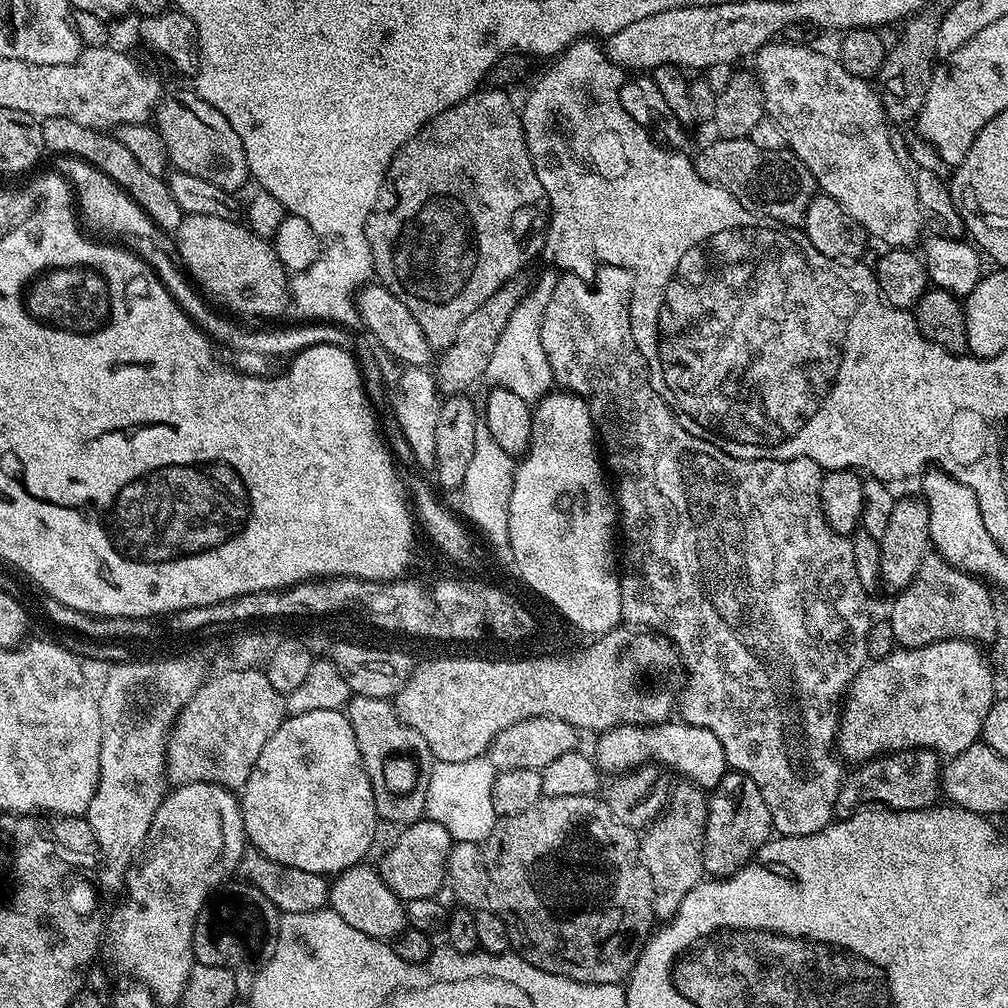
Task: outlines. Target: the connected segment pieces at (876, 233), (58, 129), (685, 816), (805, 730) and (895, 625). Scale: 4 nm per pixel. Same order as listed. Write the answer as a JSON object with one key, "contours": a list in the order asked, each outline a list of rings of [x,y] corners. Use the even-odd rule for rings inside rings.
{"contours":[[[[773,42],[768,44],[764,48],[761,48],[754,57],[754,63],[756,63],[756,65],[754,65],[756,79],[760,81],[762,94],[764,95],[764,111],[767,112],[768,109],[772,108],[772,111],[770,111],[768,115],[771,116],[772,119],[780,116],[777,122],[778,126],[782,126],[782,130],[786,130],[788,148],[801,162],[804,163],[808,160],[808,163],[805,164],[806,167],[812,164],[810,174],[816,179],[819,191],[823,193],[823,195],[834,198],[834,202],[838,202],[842,206],[842,210],[846,210],[846,214],[850,214],[850,218],[854,218],[854,222],[858,222],[864,227],[865,232],[868,233],[873,241],[881,240],[882,243],[888,244],[884,246],[887,246],[889,249],[911,249],[913,247],[912,243],[920,236],[920,218],[922,219],[922,211],[916,194],[913,173],[911,171],[908,173],[906,164],[895,157],[894,139],[892,140],[891,134],[888,133],[890,124],[884,114],[881,93],[877,91],[869,81],[858,78],[854,74],[850,74],[850,70],[846,70],[841,66],[839,59],[837,59],[835,55],[827,56],[824,52],[815,52],[814,49],[807,48],[804,42],[779,43],[780,42]]],[[[43,117],[40,120],[42,142],[49,153],[56,156],[76,156],[96,167],[102,174],[109,176],[126,195],[147,214],[153,225],[157,224],[162,231],[174,234],[184,221],[185,213],[174,200],[168,189],[167,179],[150,174],[138,163],[137,159],[126,150],[126,146],[117,138],[99,128],[87,128],[82,122],[70,122],[70,118]]],[[[680,782],[666,807],[643,829],[640,860],[646,866],[652,883],[652,915],[667,922],[678,910],[682,898],[705,879],[704,831],[708,817],[708,796],[705,789],[691,782]]],[[[607,266],[597,267],[596,277],[593,278],[592,284],[588,280],[583,280],[580,276],[572,276],[576,274],[564,274],[557,279],[554,286],[554,292],[550,294],[550,302],[546,302],[546,310],[542,314],[542,350],[546,350],[546,358],[550,362],[550,370],[552,371],[552,379],[563,391],[572,393],[573,396],[581,396],[581,398],[588,404],[588,409],[592,415],[592,423],[596,425],[599,443],[602,445],[602,456],[606,461],[606,468],[609,473],[616,475],[616,484],[614,480],[614,496],[618,501],[618,524],[622,529],[622,540],[624,536],[624,556],[622,552],[622,563],[618,568],[618,575],[620,577],[620,614],[621,617],[629,625],[639,626],[644,630],[651,630],[659,635],[667,636],[671,640],[673,646],[679,655],[683,671],[688,671],[688,685],[683,685],[682,691],[678,696],[678,716],[683,723],[693,724],[699,728],[710,730],[710,734],[714,734],[714,738],[718,738],[718,742],[722,742],[722,750],[728,759],[728,767],[734,772],[744,772],[750,778],[754,778],[754,782],[758,786],[758,790],[762,790],[762,802],[766,802],[766,806],[772,815],[772,827],[780,836],[809,836],[815,832],[821,832],[823,828],[827,828],[829,824],[833,823],[834,813],[836,811],[836,799],[838,798],[838,790],[840,789],[840,781],[844,779],[845,769],[840,769],[842,760],[834,751],[836,743],[836,734],[838,731],[838,705],[841,703],[842,697],[847,693],[848,687],[851,686],[852,680],[857,676],[864,667],[868,656],[868,600],[870,600],[869,593],[864,591],[862,582],[858,582],[858,570],[854,570],[854,550],[852,549],[852,542],[848,536],[839,536],[836,531],[826,522],[826,518],[820,509],[820,477],[822,469],[818,462],[814,462],[810,458],[803,456],[802,458],[794,458],[793,460],[743,460],[742,458],[734,458],[730,454],[726,454],[722,450],[718,450],[718,446],[714,446],[710,442],[706,442],[702,438],[698,438],[694,434],[690,434],[683,426],[681,417],[673,412],[670,405],[665,402],[652,385],[652,380],[648,376],[648,362],[638,350],[638,346],[634,342],[634,334],[630,326],[630,302],[632,301],[632,276],[624,268],[610,268]]],[[[925,556],[922,566],[914,574],[910,583],[895,593],[896,601],[892,604],[892,636],[901,648],[921,648],[943,640],[992,640],[996,636],[996,604],[992,601],[993,593],[989,585],[975,576],[969,576],[961,568],[950,566],[940,556]]]]}

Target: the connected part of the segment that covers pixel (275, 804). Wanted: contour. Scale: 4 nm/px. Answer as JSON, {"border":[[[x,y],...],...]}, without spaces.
{"border":[[[310,710],[306,714],[289,715],[281,724],[280,729],[270,738],[270,742],[266,742],[266,746],[262,746],[262,754],[258,754],[258,762],[254,762],[254,770],[244,784],[239,802],[240,811],[244,813],[244,835],[247,843],[260,851],[266,858],[286,866],[297,867],[300,870],[321,874],[345,872],[347,868],[352,868],[367,857],[364,855],[371,850],[372,839],[376,836],[378,817],[374,806],[372,783],[364,769],[364,763],[358,750],[358,742],[354,738],[354,730],[350,726],[347,715],[340,710]]]}

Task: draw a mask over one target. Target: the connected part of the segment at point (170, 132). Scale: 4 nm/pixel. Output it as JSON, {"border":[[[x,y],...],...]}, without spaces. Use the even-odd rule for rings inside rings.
{"border":[[[188,90],[181,96],[165,95],[154,113],[154,127],[160,133],[162,142],[165,144],[167,163],[173,169],[205,179],[206,182],[220,187],[222,191],[233,194],[239,193],[238,190],[244,183],[249,183],[250,173],[246,162],[246,150],[242,146],[242,138],[238,138],[238,134],[234,134],[234,126],[230,126],[230,122],[226,122],[226,118],[222,114],[218,114],[218,110],[214,110],[214,106],[210,106],[210,102],[197,96],[195,91]]]}

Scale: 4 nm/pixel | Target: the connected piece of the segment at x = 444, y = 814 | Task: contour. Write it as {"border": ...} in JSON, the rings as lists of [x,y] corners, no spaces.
{"border":[[[487,757],[470,762],[435,761],[428,779],[425,815],[440,825],[457,842],[482,843],[498,819],[493,806],[493,778],[496,769]]]}

